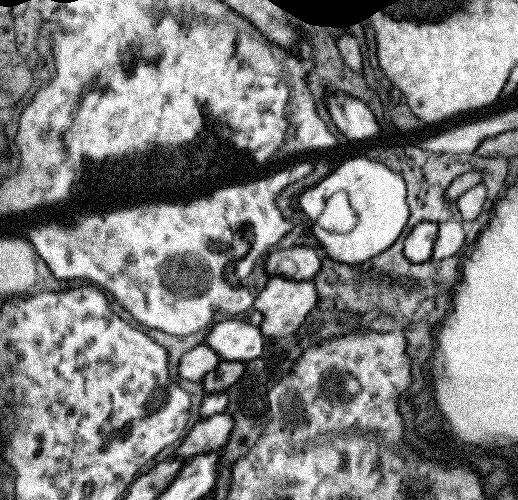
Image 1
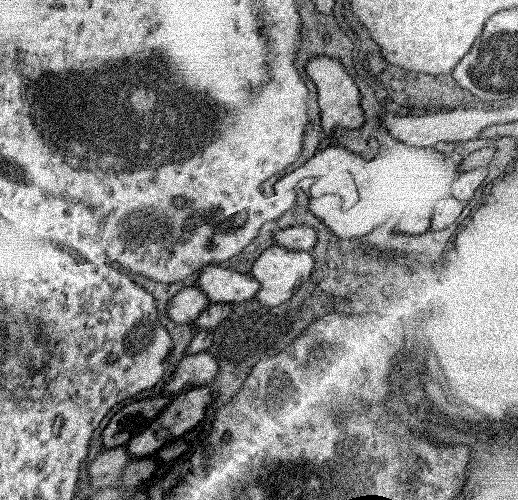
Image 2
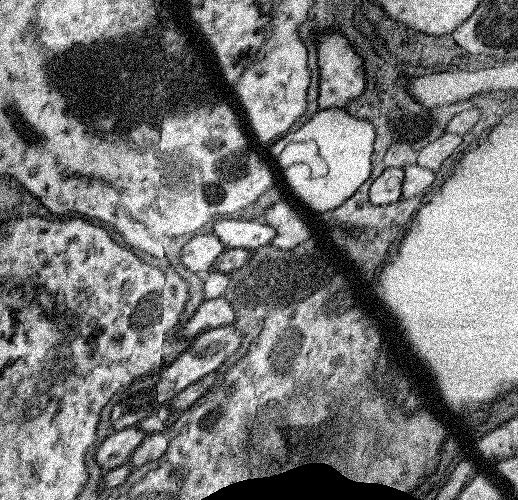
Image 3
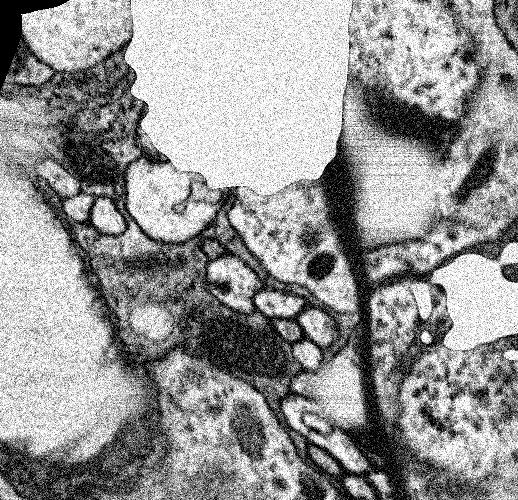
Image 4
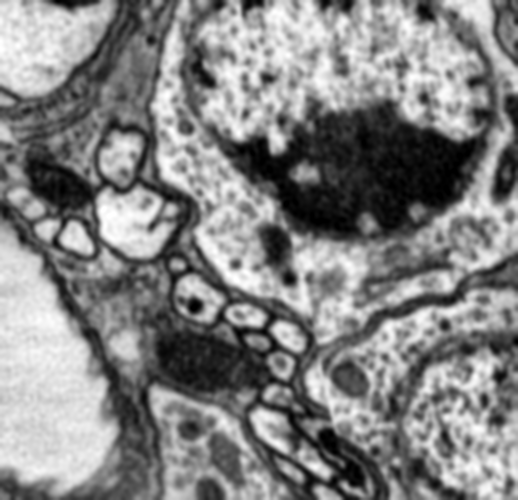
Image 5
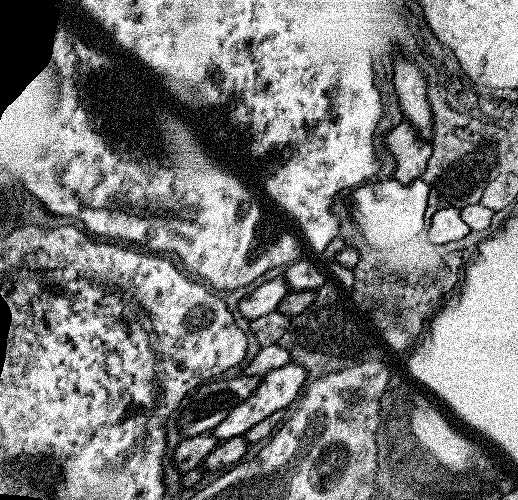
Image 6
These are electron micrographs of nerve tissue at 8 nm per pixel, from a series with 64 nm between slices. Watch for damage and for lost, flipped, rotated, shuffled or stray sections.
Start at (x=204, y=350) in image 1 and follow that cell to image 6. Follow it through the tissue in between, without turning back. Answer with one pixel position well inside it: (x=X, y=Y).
(x=266, y=299)

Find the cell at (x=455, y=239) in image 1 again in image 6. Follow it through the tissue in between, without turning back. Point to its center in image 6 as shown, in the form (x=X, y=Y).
(x=478, y=218)

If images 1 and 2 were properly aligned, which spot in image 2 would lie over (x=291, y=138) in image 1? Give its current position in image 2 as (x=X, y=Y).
(x=256, y=82)

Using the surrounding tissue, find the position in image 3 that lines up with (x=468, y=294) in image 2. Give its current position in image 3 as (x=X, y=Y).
(x=409, y=291)

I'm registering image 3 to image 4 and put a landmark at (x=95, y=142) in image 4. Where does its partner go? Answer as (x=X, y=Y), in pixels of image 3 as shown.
(x=410, y=106)

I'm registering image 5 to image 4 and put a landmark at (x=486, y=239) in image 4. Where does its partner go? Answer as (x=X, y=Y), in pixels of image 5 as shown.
(x=508, y=258)

